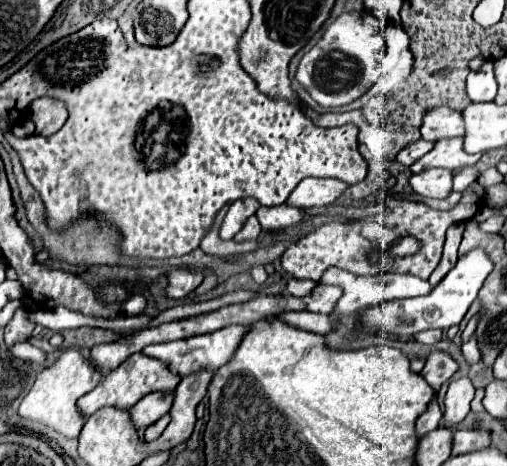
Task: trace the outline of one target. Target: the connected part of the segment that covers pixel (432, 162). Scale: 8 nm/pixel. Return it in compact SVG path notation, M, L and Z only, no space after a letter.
M460 137L442 139L434 145L434 149L430 153L426 153L416 163L412 163L410 171L420 173L420 171L432 169L432 167L444 167L444 169L456 171L456 169L462 169L462 167L468 167L468 165L476 165L480 157L482 157L482 153L476 153L476 155L466 153Z

